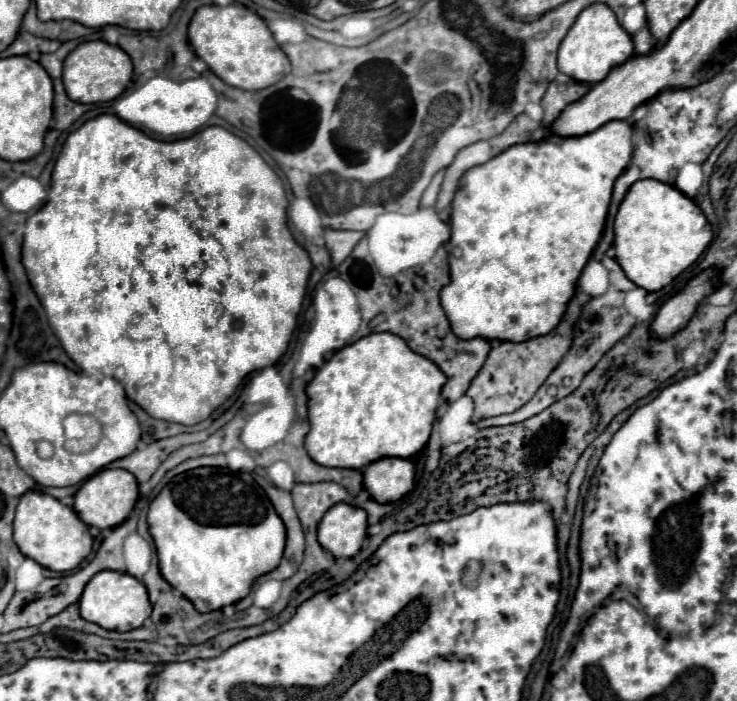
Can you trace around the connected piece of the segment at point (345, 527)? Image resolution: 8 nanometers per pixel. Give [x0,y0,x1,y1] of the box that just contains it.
[318,504,366,558]

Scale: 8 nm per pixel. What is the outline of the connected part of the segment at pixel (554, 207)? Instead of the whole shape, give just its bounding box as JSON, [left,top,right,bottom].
[440,120,632,342]

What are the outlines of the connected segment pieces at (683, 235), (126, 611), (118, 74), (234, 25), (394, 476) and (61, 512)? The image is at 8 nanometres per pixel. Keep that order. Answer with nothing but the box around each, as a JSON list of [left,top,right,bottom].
[[614,180,712,292],[78,570,152,630],[62,40,132,104],[188,4,290,90],[362,458,414,502],[14,490,92,572]]

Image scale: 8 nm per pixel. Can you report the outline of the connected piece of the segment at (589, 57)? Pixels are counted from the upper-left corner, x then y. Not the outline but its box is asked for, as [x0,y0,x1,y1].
[558,4,634,86]

